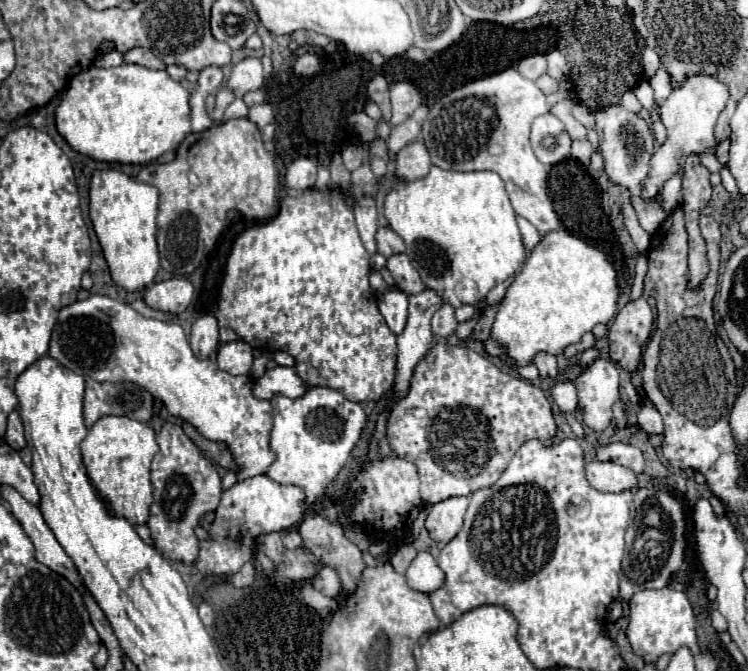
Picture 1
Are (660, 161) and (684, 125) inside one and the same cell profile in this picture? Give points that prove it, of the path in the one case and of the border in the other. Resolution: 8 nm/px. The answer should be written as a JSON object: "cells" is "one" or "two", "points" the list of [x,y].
{"cells":"one","points":[[679,144]]}

